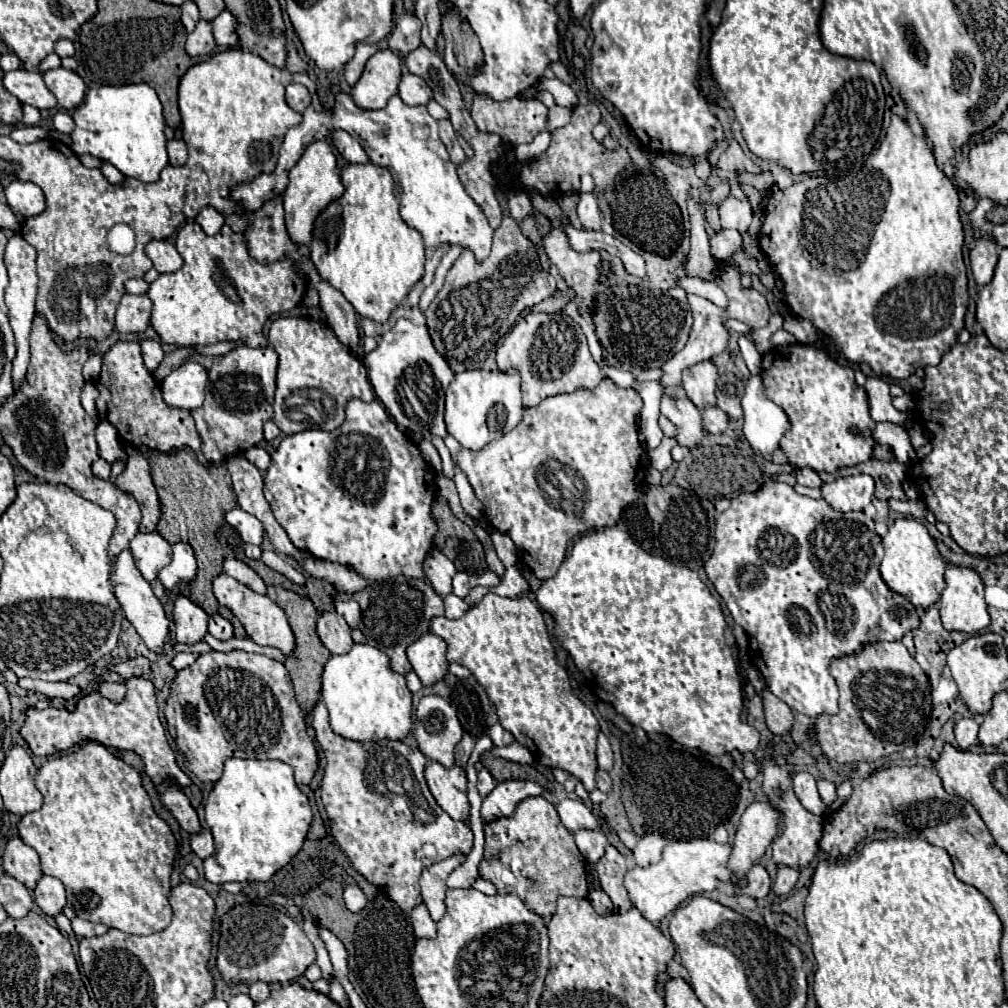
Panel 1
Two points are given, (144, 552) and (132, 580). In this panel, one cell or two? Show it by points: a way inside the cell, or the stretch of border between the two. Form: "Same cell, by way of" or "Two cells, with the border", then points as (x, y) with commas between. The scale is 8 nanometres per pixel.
Two cells, with the border (129, 549), (131, 549), (137, 570), (149, 582), (155, 596), (160, 601), (163, 601)

